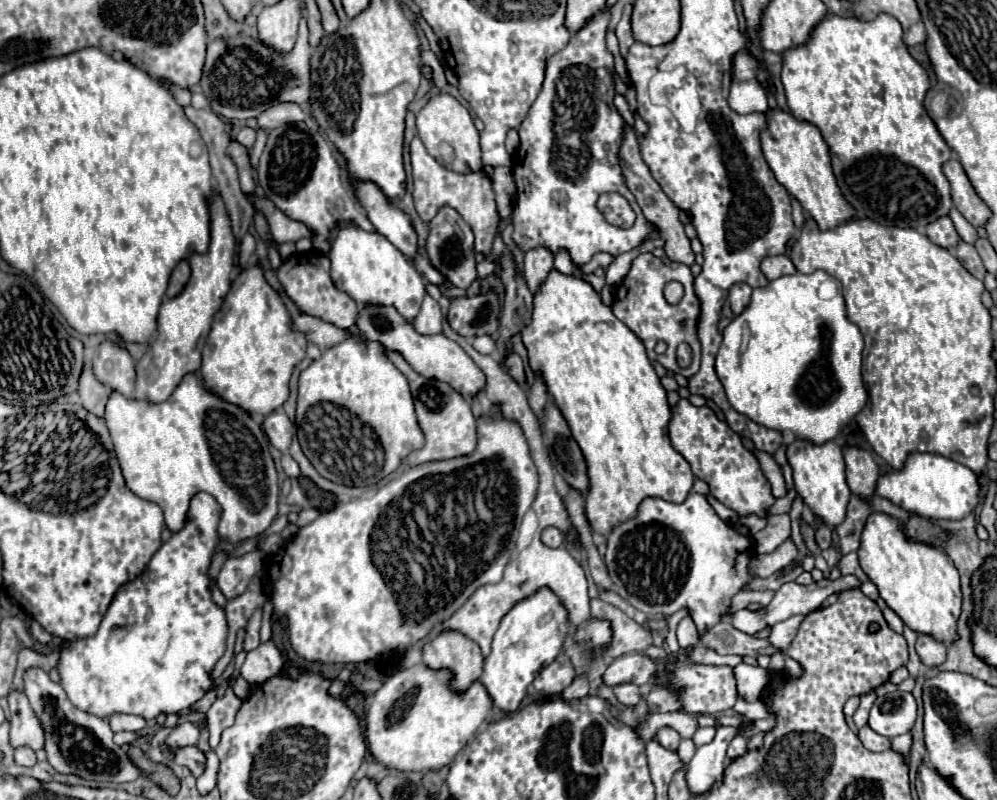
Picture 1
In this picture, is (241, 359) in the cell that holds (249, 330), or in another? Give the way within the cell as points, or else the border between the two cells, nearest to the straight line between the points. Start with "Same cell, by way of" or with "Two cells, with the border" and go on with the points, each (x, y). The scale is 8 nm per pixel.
Same cell, by way of (232, 354)

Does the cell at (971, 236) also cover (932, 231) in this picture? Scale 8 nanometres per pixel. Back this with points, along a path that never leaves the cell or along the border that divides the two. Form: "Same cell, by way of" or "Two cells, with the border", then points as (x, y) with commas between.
Two cells, with the border (949, 215), (949, 218), (951, 218), (953, 224), (955, 225), (955, 228), (957, 229), (957, 232), (959, 233), (960, 239)

